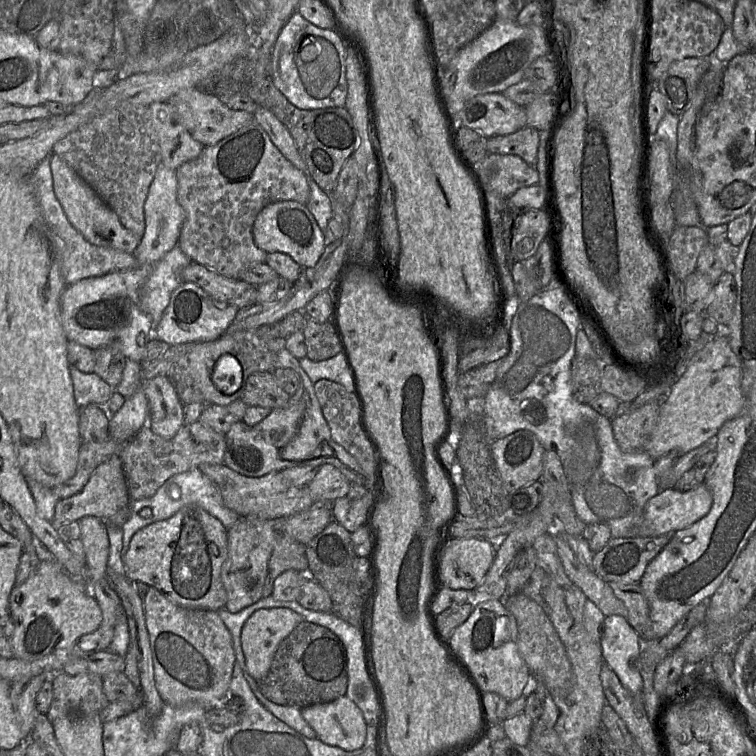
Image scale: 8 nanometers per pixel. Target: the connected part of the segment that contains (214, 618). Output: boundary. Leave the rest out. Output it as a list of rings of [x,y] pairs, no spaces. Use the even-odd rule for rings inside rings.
[[[153,587],[143,595],[146,629],[152,653],[154,680],[164,704],[174,707],[197,702],[206,707],[224,706],[229,695],[233,666],[236,661],[230,632],[217,611],[181,607]]]

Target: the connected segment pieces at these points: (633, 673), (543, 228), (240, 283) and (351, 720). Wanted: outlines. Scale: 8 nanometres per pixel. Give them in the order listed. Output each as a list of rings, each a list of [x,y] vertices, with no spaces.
[[[620,615],[605,618],[601,647],[605,663],[617,674],[623,686],[632,694],[640,695],[643,679],[636,667],[640,655],[640,635],[627,618]]]
[[[543,206],[516,217],[510,237],[511,255],[515,262],[535,254],[541,242],[551,234],[552,210]]]
[[[191,261],[180,272],[183,282],[200,286],[212,300],[219,304],[244,308],[256,303],[257,286],[238,278],[230,278]]]
[[[346,695],[300,711],[323,743],[346,751],[358,750],[364,745],[367,727],[363,713]]]

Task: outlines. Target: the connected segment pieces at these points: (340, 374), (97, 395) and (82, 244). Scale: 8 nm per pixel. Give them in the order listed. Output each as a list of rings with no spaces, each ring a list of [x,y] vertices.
[[[342,351],[323,361],[312,361],[307,356],[298,360],[312,383],[319,379],[328,379],[343,385],[348,391],[352,390],[350,364]]]
[[[70,365],[69,373],[75,403],[79,408],[89,404],[104,404],[110,399],[114,389],[95,372],[83,373]]]
[[[46,156],[29,176],[40,212],[42,214],[53,253],[59,263],[60,272],[67,285],[86,278],[104,276],[111,272],[125,271],[137,266],[134,254],[110,247],[95,246],[88,241],[69,222],[53,191],[50,156]]]

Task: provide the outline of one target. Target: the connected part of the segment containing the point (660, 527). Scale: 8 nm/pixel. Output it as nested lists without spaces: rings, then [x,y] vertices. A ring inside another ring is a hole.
[[[704,483],[689,491],[679,491],[675,488],[660,490],[644,507],[643,522],[638,528],[638,537],[673,534],[689,527],[710,511],[712,502],[712,493]]]

